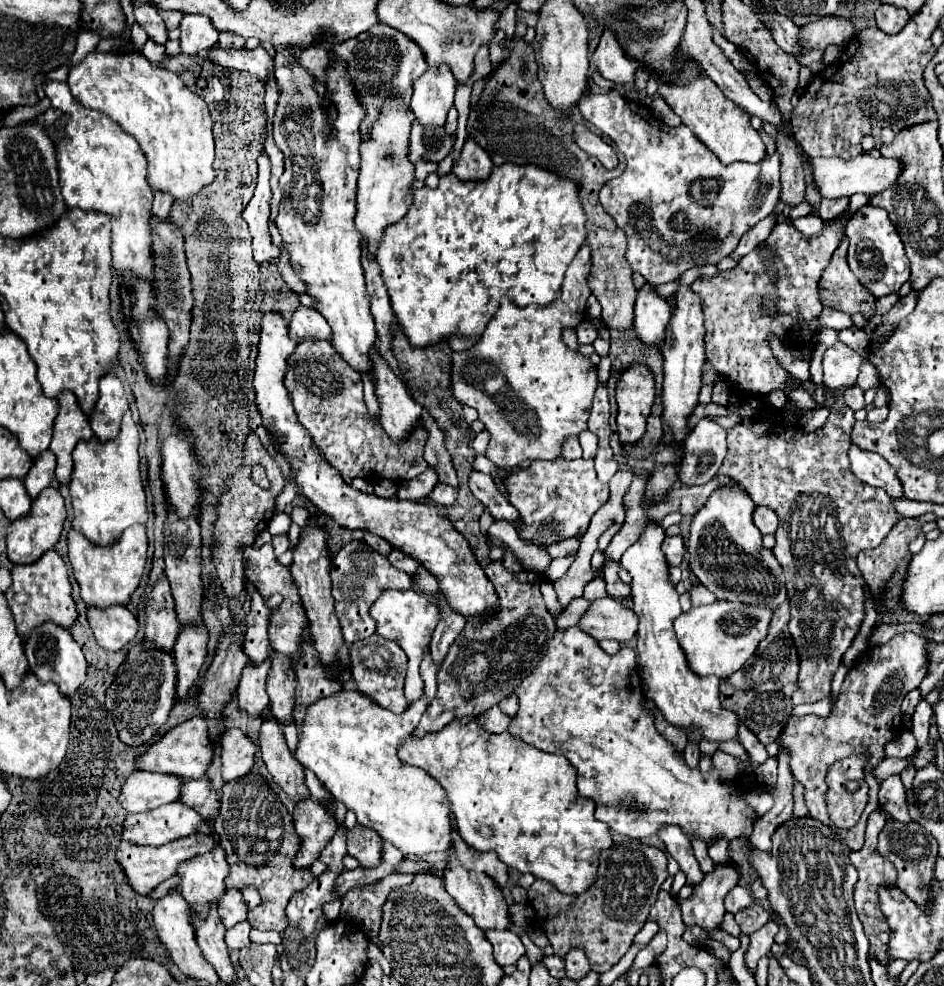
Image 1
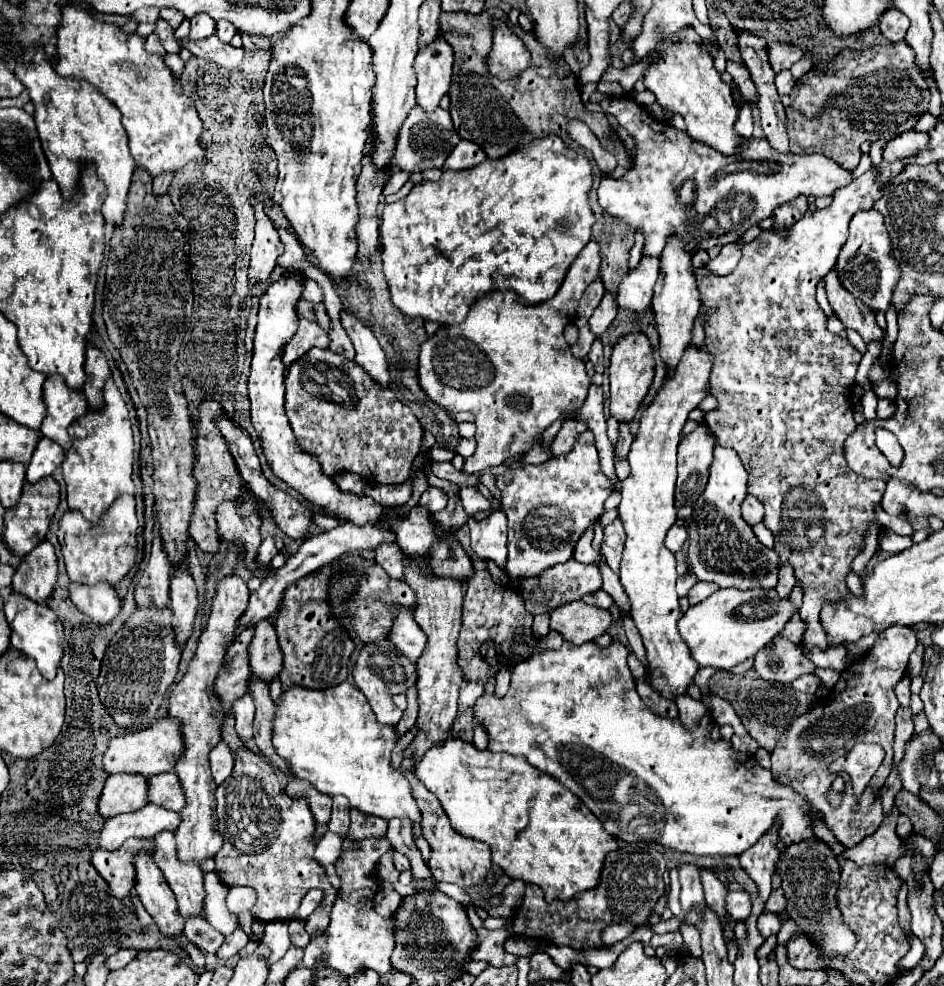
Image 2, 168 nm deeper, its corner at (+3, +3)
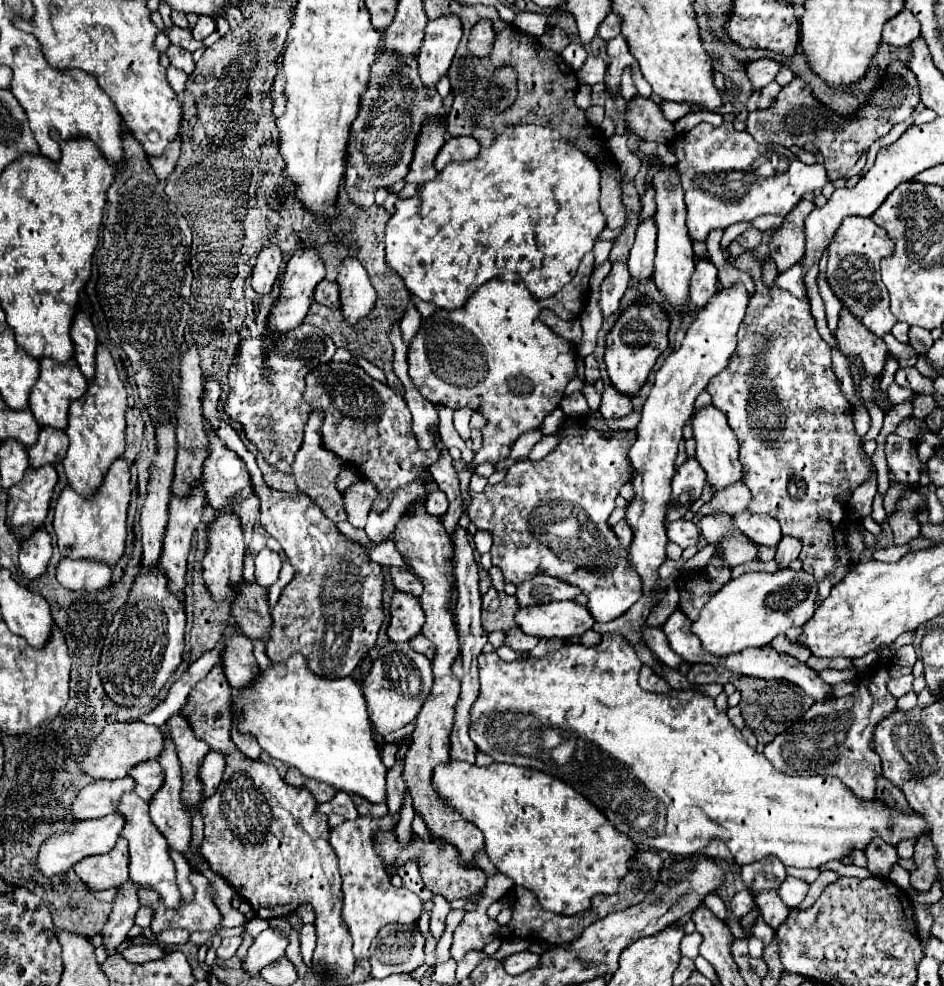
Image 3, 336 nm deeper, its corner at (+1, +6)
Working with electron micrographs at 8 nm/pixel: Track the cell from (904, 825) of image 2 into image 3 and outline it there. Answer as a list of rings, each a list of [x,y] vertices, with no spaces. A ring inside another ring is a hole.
[[[914,839],[901,841],[896,847],[899,857],[903,859],[913,859],[915,843],[916,840]]]

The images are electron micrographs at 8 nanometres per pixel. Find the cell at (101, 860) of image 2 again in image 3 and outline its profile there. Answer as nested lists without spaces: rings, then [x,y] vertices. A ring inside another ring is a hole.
[[[119,839],[113,851],[81,859],[81,863],[77,863],[73,869],[77,877],[91,889],[111,889],[119,887],[121,883],[125,883],[125,879],[129,879],[127,865],[129,865],[127,843],[125,839]]]

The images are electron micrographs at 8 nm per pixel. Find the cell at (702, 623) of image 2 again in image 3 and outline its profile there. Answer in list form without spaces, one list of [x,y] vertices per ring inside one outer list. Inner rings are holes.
[[[775,571],[775,573],[745,573],[723,585],[701,609],[691,631],[701,639],[701,647],[715,655],[725,657],[747,647],[769,645],[777,635],[789,627],[805,625],[815,613],[817,583],[805,571]]]

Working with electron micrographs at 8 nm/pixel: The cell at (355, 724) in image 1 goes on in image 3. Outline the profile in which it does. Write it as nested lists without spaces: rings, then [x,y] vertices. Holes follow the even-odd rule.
[[[297,653],[291,655],[285,663],[273,663],[269,669],[261,671],[261,677],[249,689],[237,693],[233,713],[235,719],[241,717],[239,729],[243,733],[255,735],[263,751],[287,763],[289,767],[299,769],[305,777],[329,783],[335,789],[347,793],[355,793],[371,803],[387,801],[387,783],[385,783],[387,767],[381,761],[379,743],[373,737],[373,727],[367,715],[361,687],[351,677],[345,679],[317,677],[313,671],[309,671],[307,659]]]

